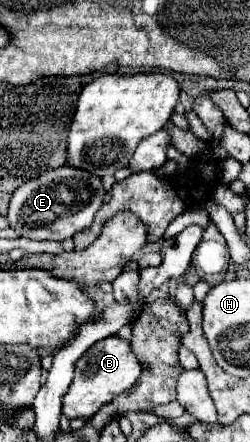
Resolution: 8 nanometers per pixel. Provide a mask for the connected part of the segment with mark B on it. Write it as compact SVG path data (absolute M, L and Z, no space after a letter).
M113 335L99 343L95 343L91 349L87 349L87 355L79 359L79 367L75 367L75 379L69 387L69 393L63 397L63 413L73 417L89 419L93 413L97 413L105 403L115 399L119 393L133 387L133 383L141 375L141 361L135 357L133 347L129 341Z

